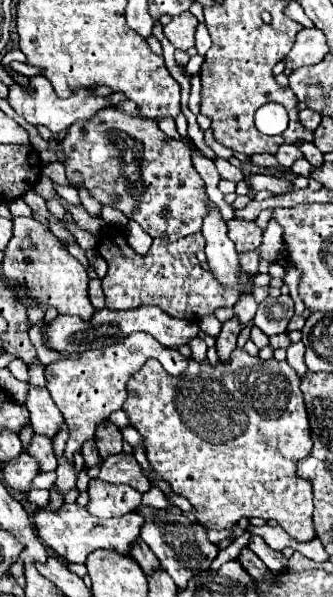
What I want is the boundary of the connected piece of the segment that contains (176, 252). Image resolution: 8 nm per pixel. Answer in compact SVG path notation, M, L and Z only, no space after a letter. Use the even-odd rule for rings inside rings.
M200 232L178 242L156 238L144 256L130 248L125 236L102 236L96 248L108 262L108 274L102 278L106 308L130 310L144 304L154 304L164 312L174 314L174 318L198 322L204 316L214 314L216 308L232 308L236 304L236 294L232 294L232 290L224 290L220 282L216 282L216 278L212 278L212 274L208 274L208 270L204 270L196 260L194 254L204 248L204 238Z

